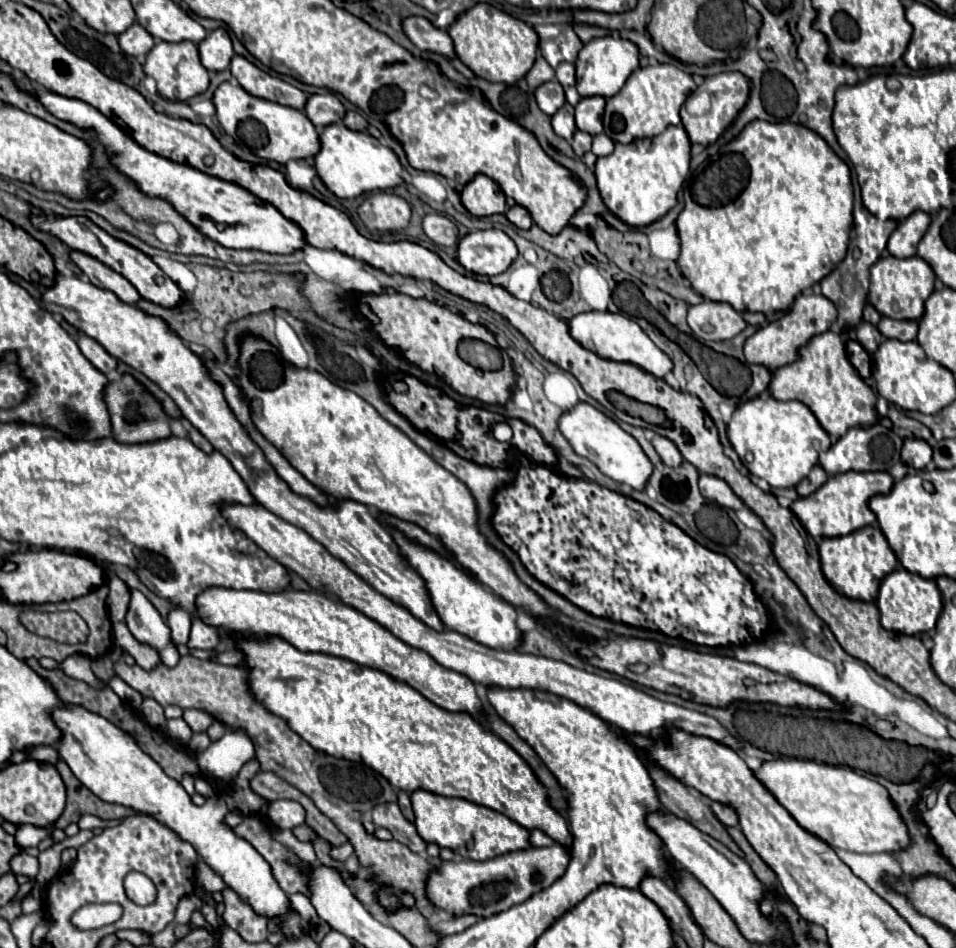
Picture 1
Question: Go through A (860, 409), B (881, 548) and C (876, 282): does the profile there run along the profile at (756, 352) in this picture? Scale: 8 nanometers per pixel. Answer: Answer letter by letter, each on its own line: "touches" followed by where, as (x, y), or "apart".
A: touches (799, 348)
B: apart
C: apart

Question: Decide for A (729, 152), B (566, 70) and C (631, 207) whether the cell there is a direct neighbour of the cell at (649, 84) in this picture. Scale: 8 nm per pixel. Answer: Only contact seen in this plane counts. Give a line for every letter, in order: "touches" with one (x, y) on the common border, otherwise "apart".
A: apart
B: apart
C: touches (647, 137)

